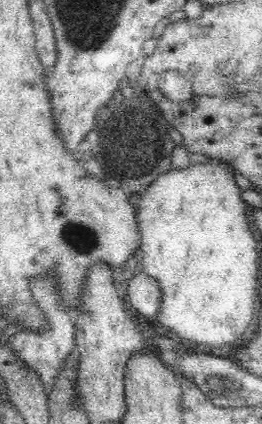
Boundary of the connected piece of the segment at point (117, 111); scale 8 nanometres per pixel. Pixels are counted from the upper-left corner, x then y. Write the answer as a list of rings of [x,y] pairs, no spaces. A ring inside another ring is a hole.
[[[135,95],[133,99],[124,99],[121,103],[110,100],[96,120],[100,151],[92,154],[104,168],[106,186],[112,185],[119,189],[120,185],[116,180],[122,180],[124,184],[128,184],[132,193],[140,194],[158,175],[172,168],[170,158],[176,145],[166,131],[166,124],[169,122],[157,105],[154,107],[150,105],[150,101],[140,101]],[[106,115],[111,117],[105,119]]]

